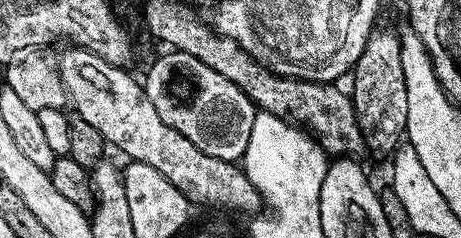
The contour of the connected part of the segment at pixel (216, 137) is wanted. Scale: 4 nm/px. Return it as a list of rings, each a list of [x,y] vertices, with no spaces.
[[[173,50],[163,52],[166,53],[151,66],[144,79],[146,93],[152,106],[156,106],[156,114],[160,114],[172,130],[180,130],[192,146],[200,146],[204,154],[212,154],[212,158],[221,160],[241,161],[248,150],[248,138],[252,138],[256,105],[236,85],[228,82],[224,74],[216,74],[212,66],[204,66],[200,58]]]

